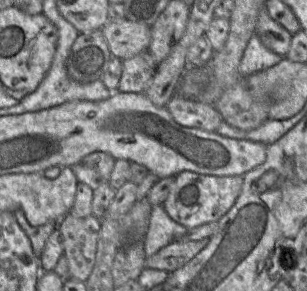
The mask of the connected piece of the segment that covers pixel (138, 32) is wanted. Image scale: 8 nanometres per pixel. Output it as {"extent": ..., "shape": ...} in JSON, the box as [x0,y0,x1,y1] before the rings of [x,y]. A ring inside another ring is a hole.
{"extent":[102,20,151,60],"shape":[[[108,20],[102,31],[113,57],[125,60],[149,49],[151,26],[146,24]]]}

